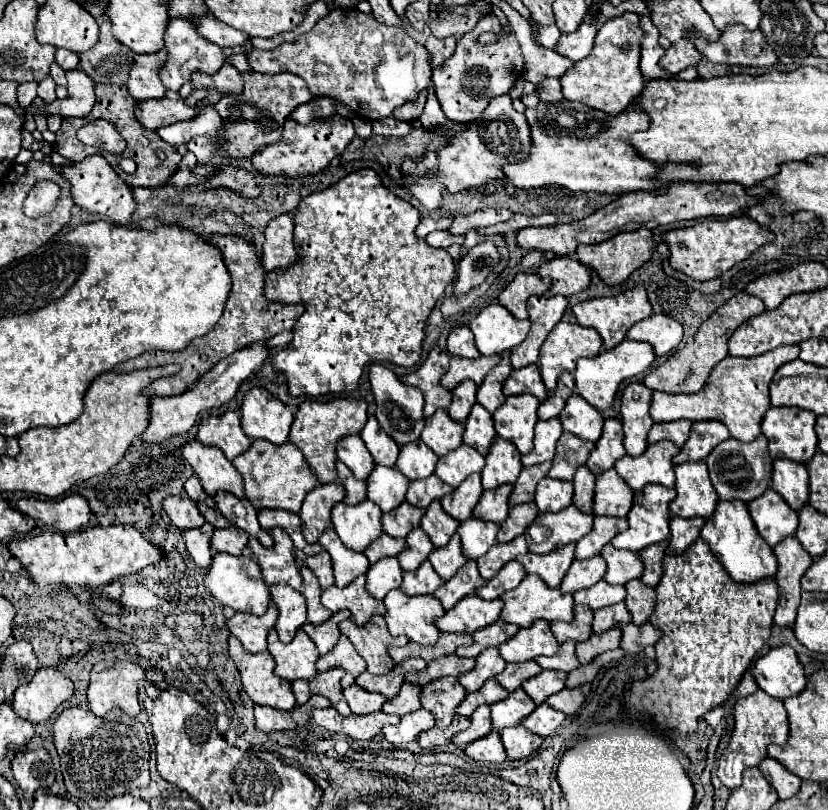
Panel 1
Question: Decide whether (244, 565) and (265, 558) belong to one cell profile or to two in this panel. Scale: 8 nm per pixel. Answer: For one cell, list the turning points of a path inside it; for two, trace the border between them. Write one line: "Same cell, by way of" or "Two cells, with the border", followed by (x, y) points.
Two cells, with the border (252, 557), (256, 561), (256, 564), (258, 564), (258, 566), (260, 567), (262, 576), (264, 577), (264, 582), (266, 582), (266, 584), (269, 587)

